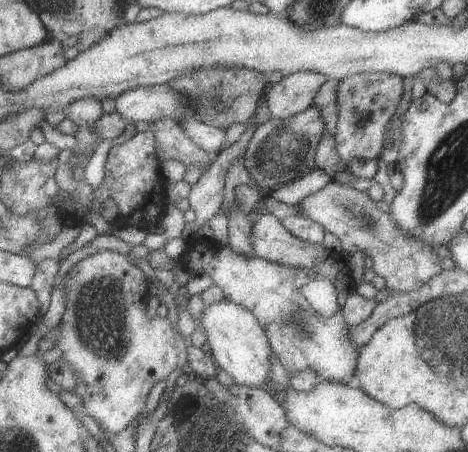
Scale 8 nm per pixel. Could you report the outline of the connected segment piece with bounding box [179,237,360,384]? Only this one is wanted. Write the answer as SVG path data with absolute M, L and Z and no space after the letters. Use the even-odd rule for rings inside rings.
M190 237L186 241L186 251L180 256L179 261L189 273L208 274L213 280L213 285L222 288L224 299L242 305L254 313L268 336L271 349L288 375L310 368L318 377L328 382L354 383L352 376L356 372L356 360L360 351L348 336L350 326L346 324L341 309L350 290L353 289L354 282L349 274L344 273L338 258L330 256L324 262L316 262L316 266L308 270L290 268L262 260L257 256L244 256L228 248L228 245L221 246ZM319 278L327 278L337 290L340 308L336 314L328 318L320 316L301 293L302 285Z

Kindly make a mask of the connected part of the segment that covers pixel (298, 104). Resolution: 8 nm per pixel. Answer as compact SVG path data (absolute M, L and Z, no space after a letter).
M308 70L285 75L266 94L271 118L287 119L314 105L314 96L328 82L326 74Z

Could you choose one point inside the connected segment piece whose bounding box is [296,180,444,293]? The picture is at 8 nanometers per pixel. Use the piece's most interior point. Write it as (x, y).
(406, 263)

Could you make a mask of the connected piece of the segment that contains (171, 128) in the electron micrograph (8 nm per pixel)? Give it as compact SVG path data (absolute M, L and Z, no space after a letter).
M162 118L158 122L153 122L152 131L159 160L178 160L187 167L194 165L201 169L202 174L213 163L214 157L192 142L181 123L176 120Z

